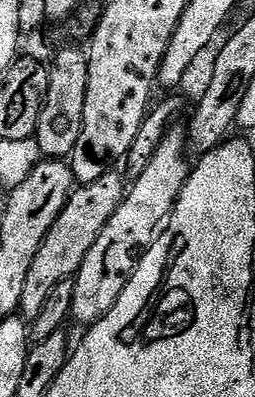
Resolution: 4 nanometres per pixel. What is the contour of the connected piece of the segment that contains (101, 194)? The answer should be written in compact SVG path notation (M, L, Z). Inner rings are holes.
M118 170L105 172L100 178L96 178L96 182L78 184L71 191L69 198L66 199L64 210L60 210L56 222L52 222L52 230L48 230L36 258L32 258L32 270L28 270L24 295L21 296L18 307L23 320L31 322L38 318L52 290L55 290L64 279L77 274L84 258L88 258L88 250L92 250L92 242L100 238L100 230L108 226L108 218L116 214L120 202L127 194L127 177L119 172Z

